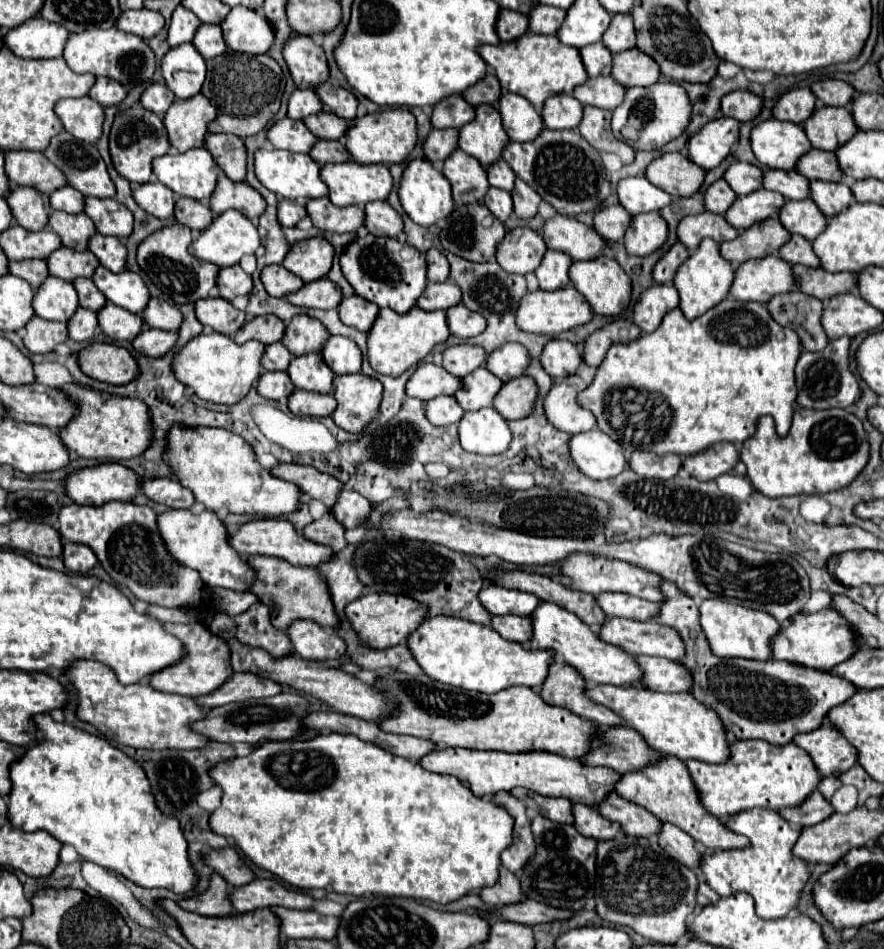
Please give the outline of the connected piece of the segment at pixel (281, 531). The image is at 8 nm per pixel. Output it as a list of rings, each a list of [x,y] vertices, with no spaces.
[[[258,518],[252,520],[244,526],[240,526],[238,532],[234,532],[230,536],[230,544],[242,554],[242,556],[256,556],[256,554],[264,554],[264,556],[280,556],[282,560],[288,560],[290,564],[300,564],[300,566],[318,566],[318,564],[326,564],[330,562],[336,552],[332,552],[328,546],[316,544],[308,538],[304,538],[302,534],[298,534],[294,530],[294,526],[288,520],[282,518]]]

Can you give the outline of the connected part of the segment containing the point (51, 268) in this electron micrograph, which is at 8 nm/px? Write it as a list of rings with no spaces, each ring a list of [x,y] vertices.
[[[58,248],[54,250],[48,258],[48,272],[52,276],[58,276],[66,282],[72,282],[80,276],[92,276],[92,272],[98,268],[98,260],[92,252],[76,252],[76,250],[68,250],[68,248]]]

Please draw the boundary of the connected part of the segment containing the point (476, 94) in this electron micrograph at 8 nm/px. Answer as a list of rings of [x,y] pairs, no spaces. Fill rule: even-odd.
[[[492,68],[486,70],[486,76],[476,82],[476,86],[464,90],[464,100],[468,100],[472,106],[478,106],[478,104],[496,104],[498,98],[502,94],[502,88],[500,88],[500,82],[494,74]]]

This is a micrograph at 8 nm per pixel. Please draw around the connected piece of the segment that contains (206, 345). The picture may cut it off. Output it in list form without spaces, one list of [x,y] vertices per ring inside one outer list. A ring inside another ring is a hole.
[[[210,332],[210,334],[198,334],[190,342],[186,342],[172,358],[172,372],[178,382],[184,386],[194,388],[196,396],[202,400],[218,402],[218,404],[236,404],[242,400],[250,388],[256,386],[256,380],[260,376],[260,356],[264,352],[264,344],[250,340],[246,344],[236,344],[232,338]]]

